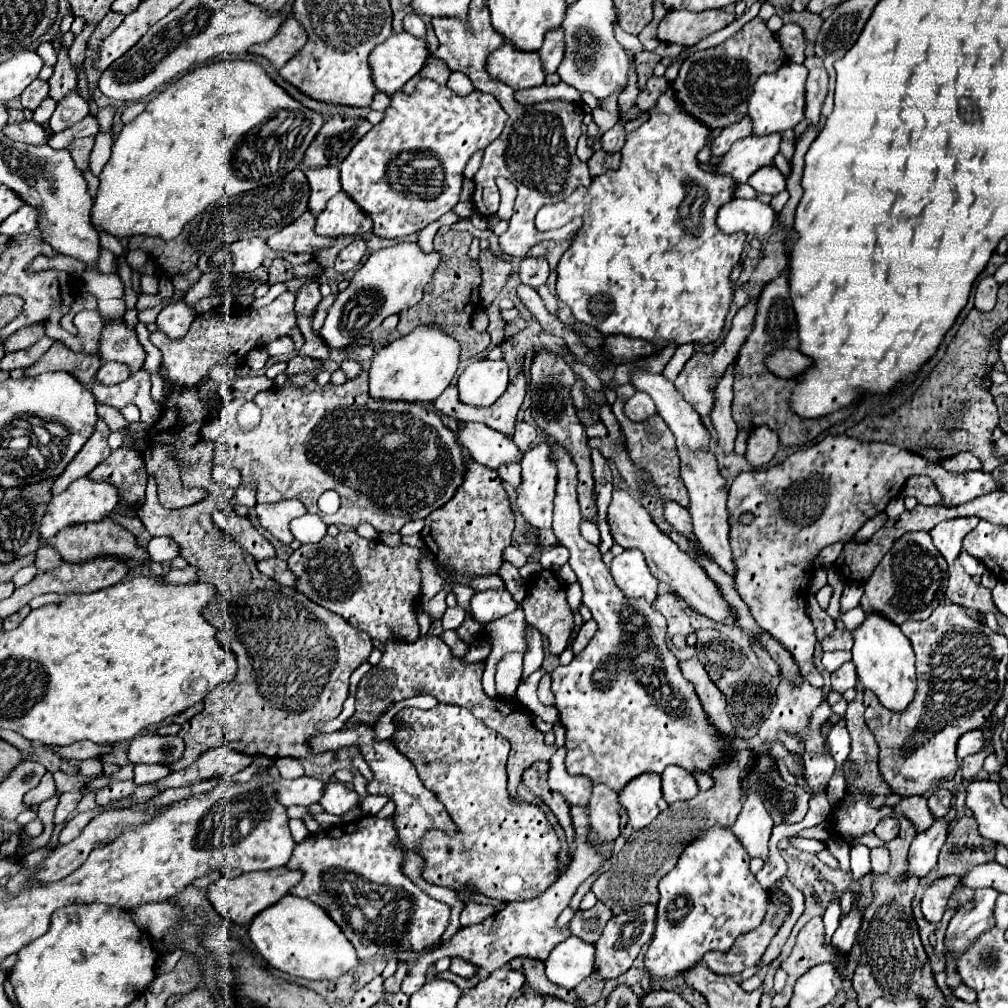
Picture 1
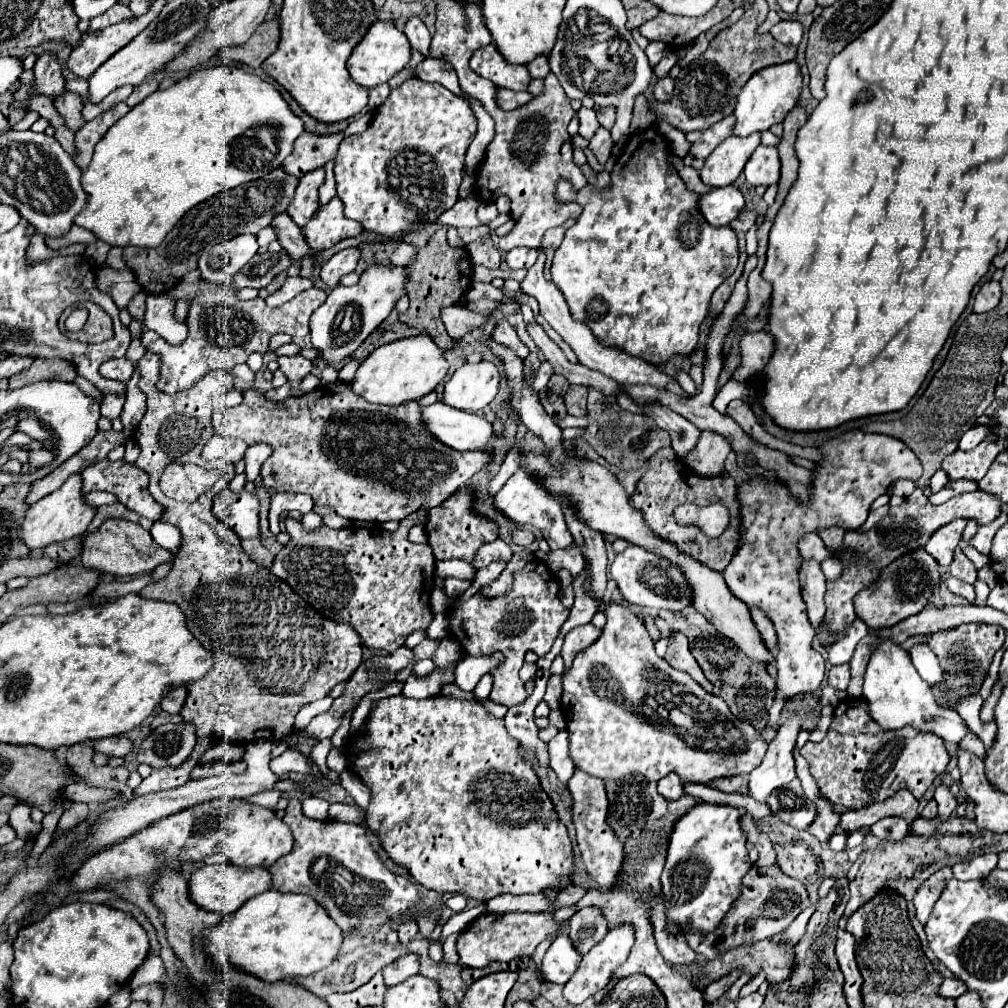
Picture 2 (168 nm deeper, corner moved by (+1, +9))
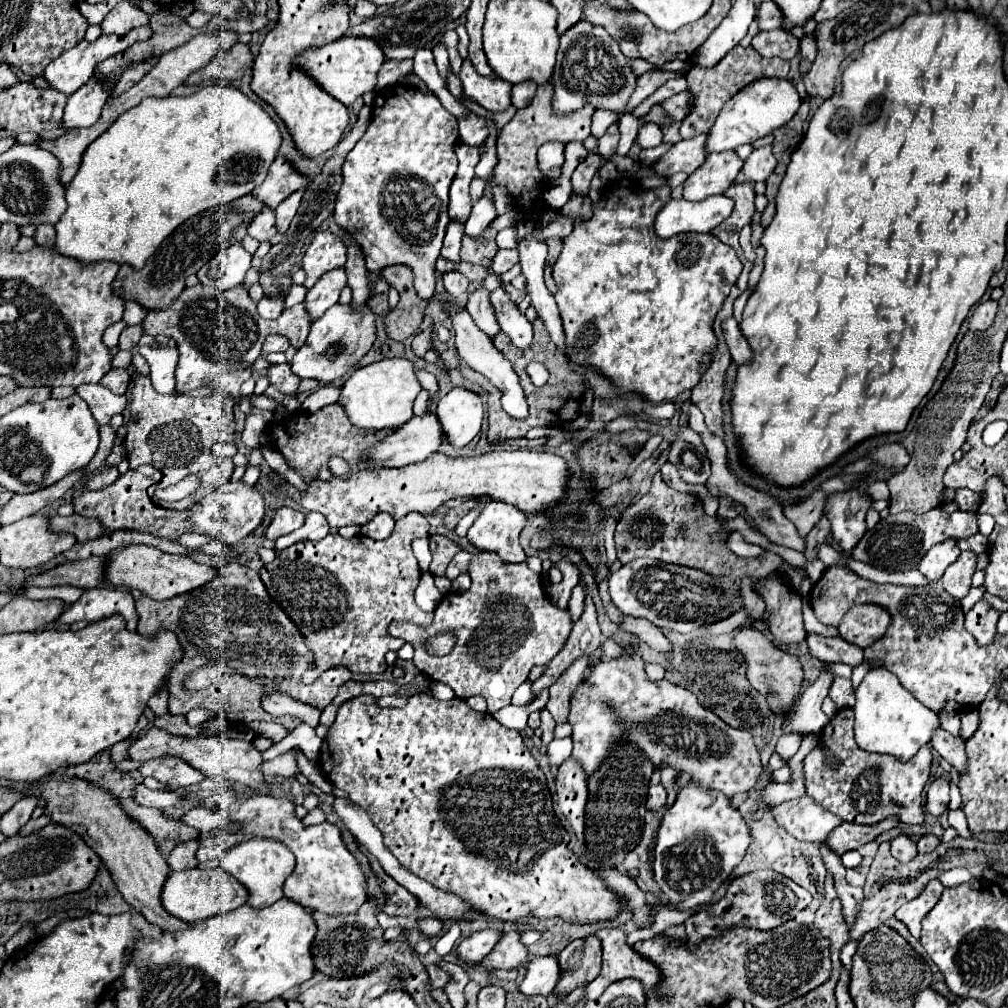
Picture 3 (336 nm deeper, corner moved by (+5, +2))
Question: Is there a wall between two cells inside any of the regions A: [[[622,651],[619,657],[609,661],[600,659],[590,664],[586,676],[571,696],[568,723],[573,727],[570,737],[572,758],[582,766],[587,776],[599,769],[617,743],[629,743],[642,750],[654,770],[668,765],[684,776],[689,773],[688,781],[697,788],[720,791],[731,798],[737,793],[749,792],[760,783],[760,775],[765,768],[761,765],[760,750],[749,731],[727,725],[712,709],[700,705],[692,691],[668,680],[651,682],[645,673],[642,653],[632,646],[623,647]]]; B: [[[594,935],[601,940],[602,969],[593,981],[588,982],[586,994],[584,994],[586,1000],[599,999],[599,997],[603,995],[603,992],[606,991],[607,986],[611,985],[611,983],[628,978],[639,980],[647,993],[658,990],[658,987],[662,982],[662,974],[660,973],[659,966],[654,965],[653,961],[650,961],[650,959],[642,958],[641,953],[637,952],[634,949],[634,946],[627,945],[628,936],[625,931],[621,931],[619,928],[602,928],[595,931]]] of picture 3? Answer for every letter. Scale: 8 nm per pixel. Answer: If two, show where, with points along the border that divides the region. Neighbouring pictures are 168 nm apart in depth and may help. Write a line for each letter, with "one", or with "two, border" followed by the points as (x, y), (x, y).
A: one
B: one

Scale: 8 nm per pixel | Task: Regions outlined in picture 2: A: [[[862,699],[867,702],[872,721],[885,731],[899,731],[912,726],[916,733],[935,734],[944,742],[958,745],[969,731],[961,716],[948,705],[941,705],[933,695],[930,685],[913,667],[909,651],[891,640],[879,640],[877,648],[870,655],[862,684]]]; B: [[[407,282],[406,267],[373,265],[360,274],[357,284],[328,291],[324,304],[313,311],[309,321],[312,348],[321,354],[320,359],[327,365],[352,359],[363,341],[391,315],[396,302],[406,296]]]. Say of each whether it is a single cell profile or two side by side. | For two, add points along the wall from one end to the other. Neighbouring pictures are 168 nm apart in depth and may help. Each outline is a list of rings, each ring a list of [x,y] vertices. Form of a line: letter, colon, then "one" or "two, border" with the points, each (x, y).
A: one
B: one

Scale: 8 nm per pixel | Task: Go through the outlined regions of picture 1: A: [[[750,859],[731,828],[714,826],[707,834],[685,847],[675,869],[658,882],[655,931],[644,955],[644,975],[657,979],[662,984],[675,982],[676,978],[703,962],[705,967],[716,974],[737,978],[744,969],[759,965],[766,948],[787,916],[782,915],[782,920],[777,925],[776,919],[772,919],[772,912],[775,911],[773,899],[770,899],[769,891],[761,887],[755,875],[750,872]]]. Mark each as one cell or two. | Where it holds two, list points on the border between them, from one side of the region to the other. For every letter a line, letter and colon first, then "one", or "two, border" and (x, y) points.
A: two, border (770, 899), (763, 920), (756, 928), (742, 934), (724, 952), (709, 951), (703, 961)

